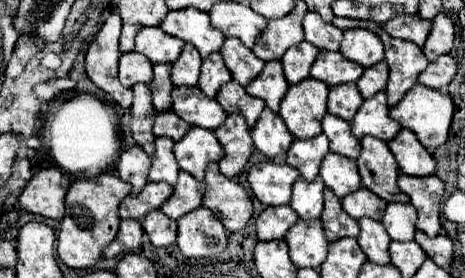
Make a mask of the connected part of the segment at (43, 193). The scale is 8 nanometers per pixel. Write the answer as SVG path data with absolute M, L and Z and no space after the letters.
M45 168L37 172L19 196L19 204L33 214L41 214L53 220L65 216L65 194L71 178L61 168Z

